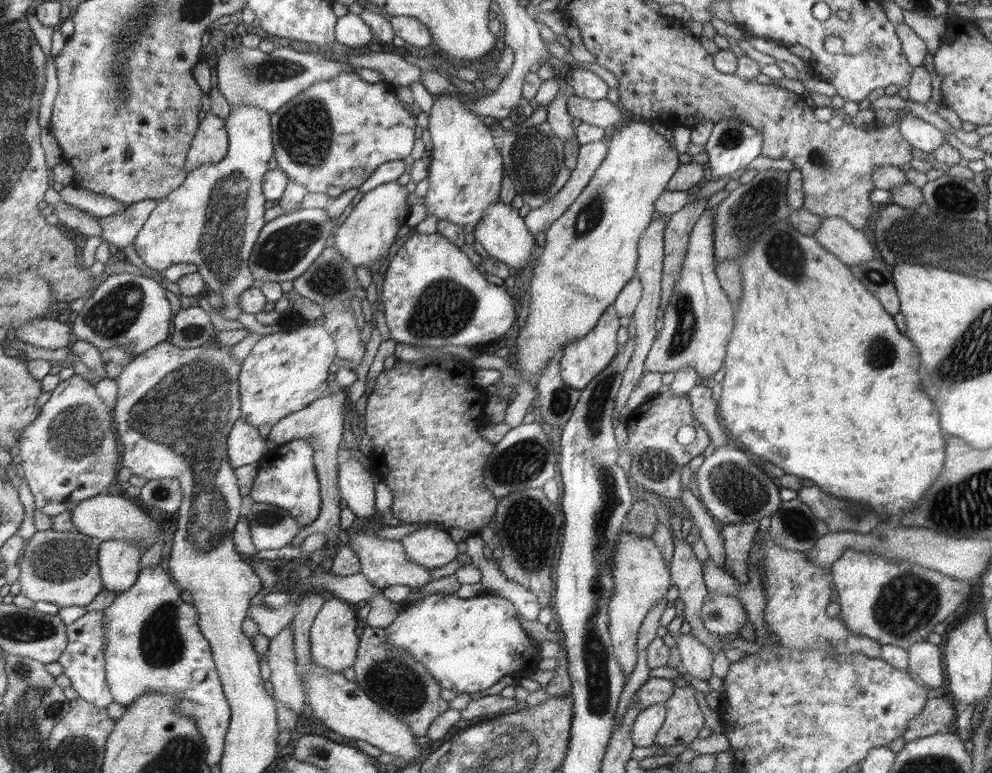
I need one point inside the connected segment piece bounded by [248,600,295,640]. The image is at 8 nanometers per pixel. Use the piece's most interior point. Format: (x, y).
(271, 621)

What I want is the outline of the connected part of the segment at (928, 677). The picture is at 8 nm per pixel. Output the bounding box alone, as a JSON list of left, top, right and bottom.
[907,641,944,688]

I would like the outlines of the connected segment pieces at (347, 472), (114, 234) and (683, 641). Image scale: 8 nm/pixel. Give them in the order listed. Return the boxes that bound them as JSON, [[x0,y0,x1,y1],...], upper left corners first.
[[337,448,376,519],[102,200,159,249],[675,633,713,680]]

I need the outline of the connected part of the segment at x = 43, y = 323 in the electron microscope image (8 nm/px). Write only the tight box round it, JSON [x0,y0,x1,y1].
[16,317,76,350]

